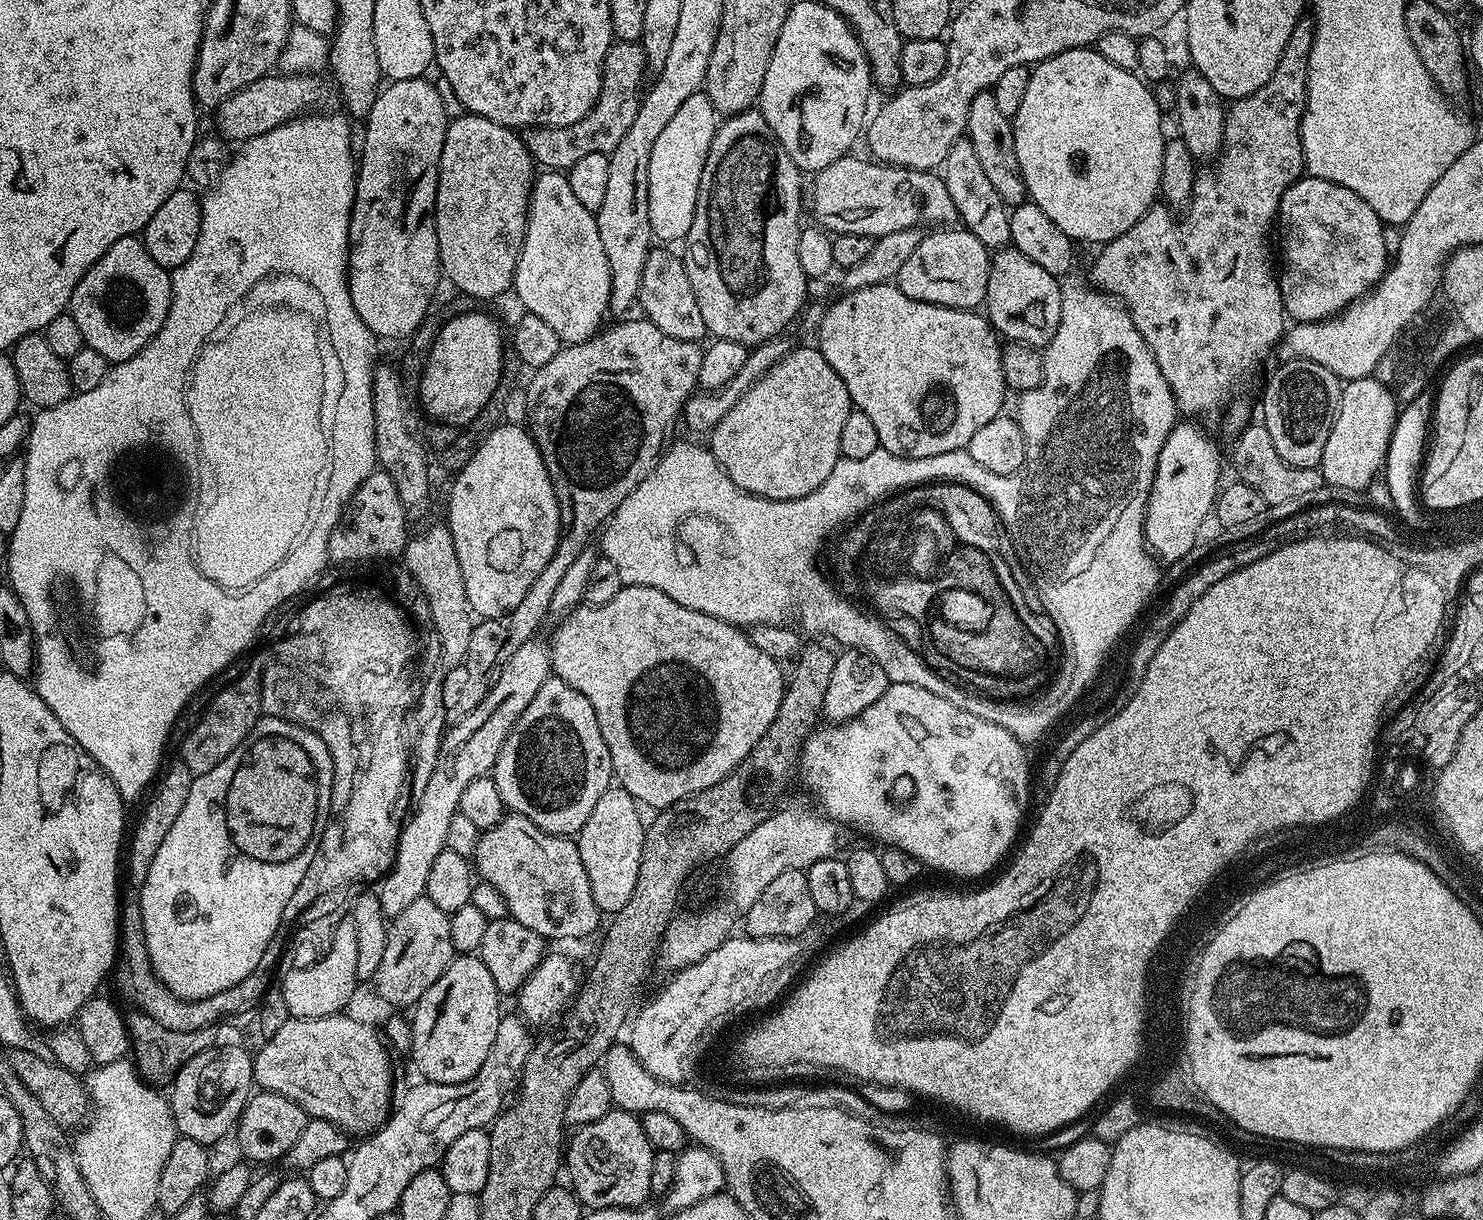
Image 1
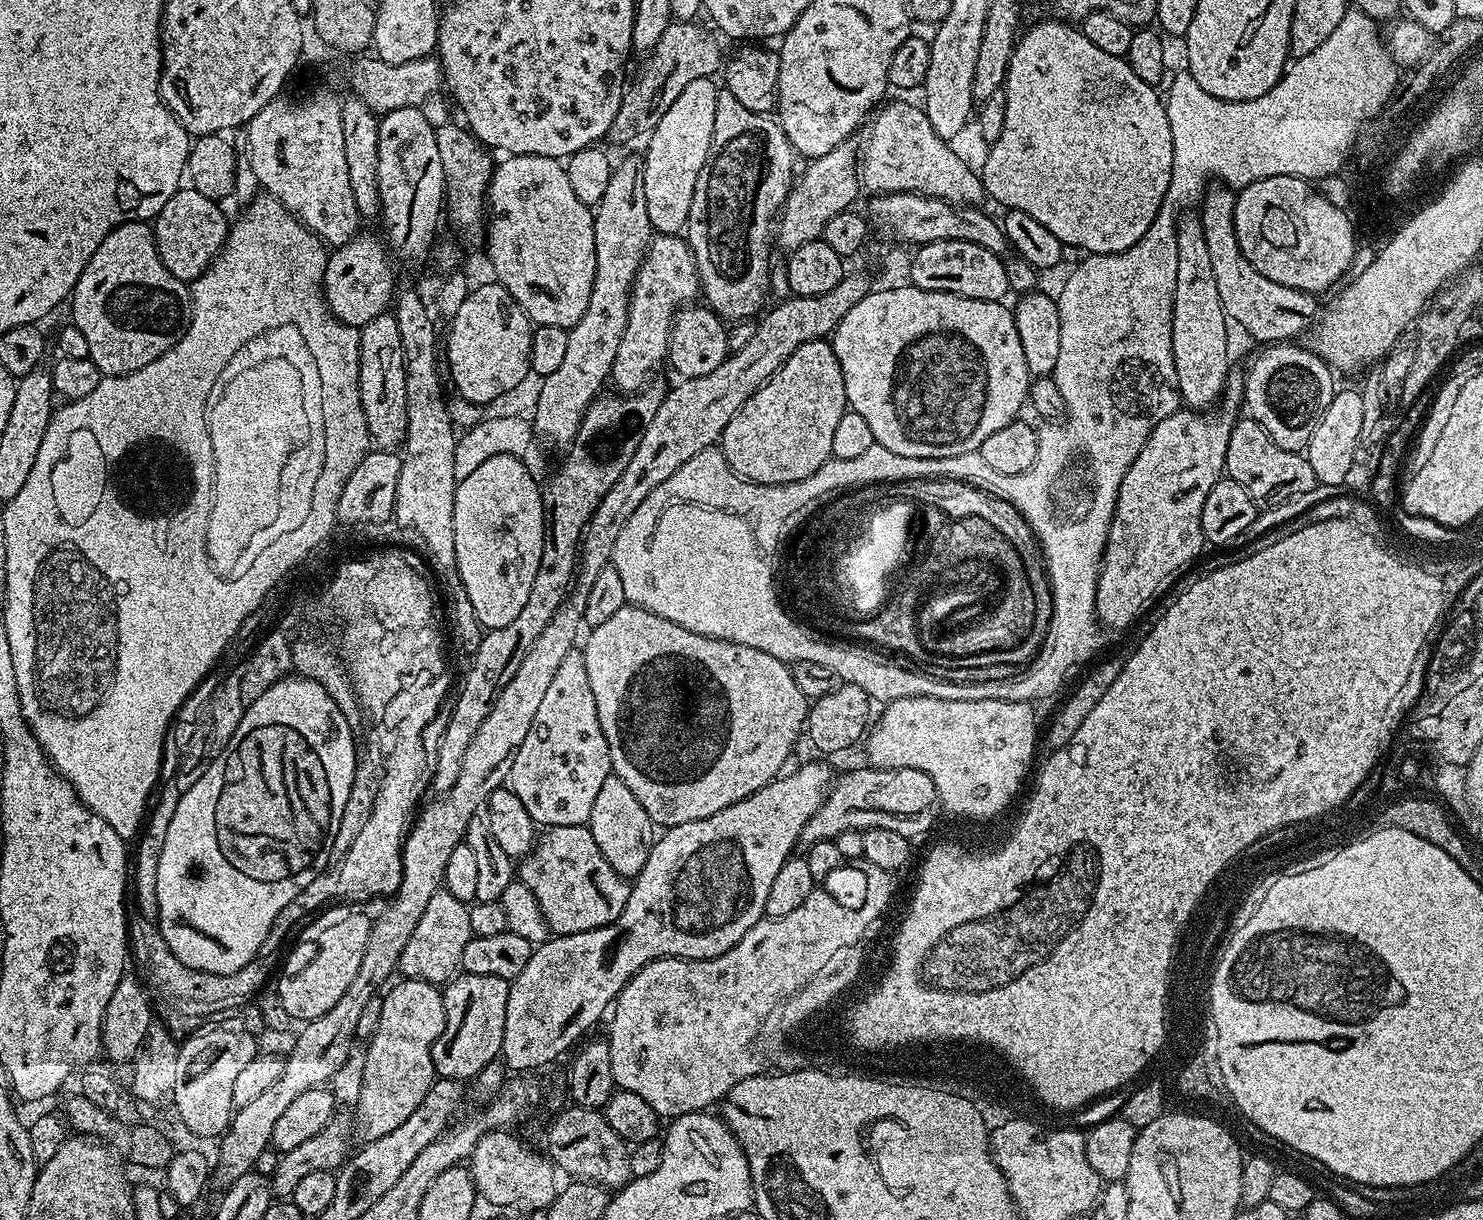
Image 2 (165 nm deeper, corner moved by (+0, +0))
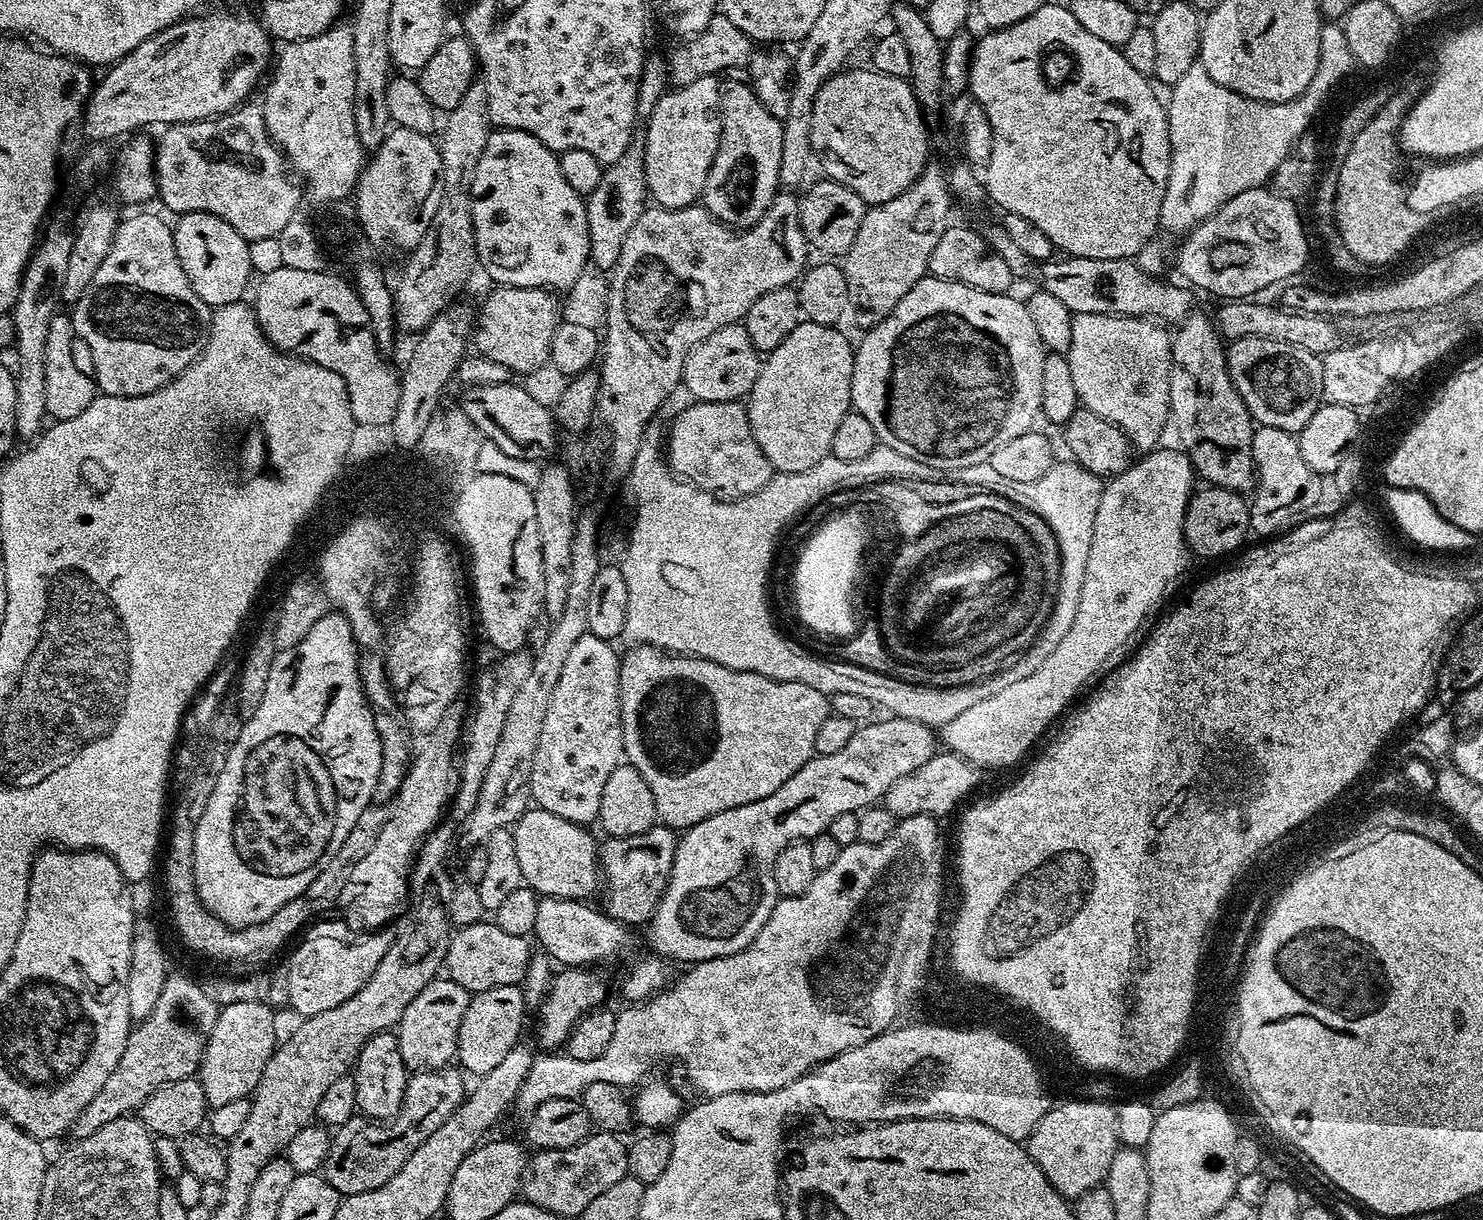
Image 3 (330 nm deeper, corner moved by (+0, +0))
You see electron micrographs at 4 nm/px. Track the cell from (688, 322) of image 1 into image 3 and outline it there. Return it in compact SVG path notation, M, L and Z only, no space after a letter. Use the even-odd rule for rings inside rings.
M743 323L722 326L722 330L714 330L710 338L690 350L684 359L683 391L688 391L693 401L706 404L743 401L752 391L761 363L761 353L756 351L754 342L750 342L750 334L746 334Z

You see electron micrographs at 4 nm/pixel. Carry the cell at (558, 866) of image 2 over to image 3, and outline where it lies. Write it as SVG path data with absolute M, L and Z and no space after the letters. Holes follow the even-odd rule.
M654 826L637 836L608 836L605 844L603 841L598 864L602 869L602 908L610 918L625 926L647 925L672 876L677 839L673 829Z

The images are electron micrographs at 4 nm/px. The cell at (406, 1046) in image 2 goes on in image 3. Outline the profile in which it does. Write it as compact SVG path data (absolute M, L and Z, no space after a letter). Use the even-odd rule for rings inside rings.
M437 978L431 980L406 1006L394 1033L408 1070L446 1068L456 1060L458 1026L462 1026L462 1014L466 1014L469 999L470 993L462 986L458 986L458 982Z

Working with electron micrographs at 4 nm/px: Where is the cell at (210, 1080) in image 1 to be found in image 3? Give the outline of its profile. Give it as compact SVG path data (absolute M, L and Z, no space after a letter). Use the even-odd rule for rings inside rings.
M236 998L231 1002L233 1004L228 1004L225 1008L223 1005L219 1009L216 1025L212 1027L208 1040L204 1043L204 1057L200 1059L198 1079L209 1109L251 1097L258 1086L258 1078L262 1078L262 1070L266 1070L266 1062L278 1043L276 1028L272 1025L273 1009L263 999L246 1001Z

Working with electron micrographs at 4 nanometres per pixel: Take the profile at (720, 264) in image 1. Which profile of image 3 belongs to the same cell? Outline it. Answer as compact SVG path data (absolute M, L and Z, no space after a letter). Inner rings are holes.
M724 80L720 85L720 117L722 134L710 174L706 174L706 186L702 197L702 206L712 215L712 219L727 224L733 230L752 228L762 214L772 205L772 199L781 187L778 165L782 162L782 120L770 114L762 102L755 96L752 85L740 80Z

